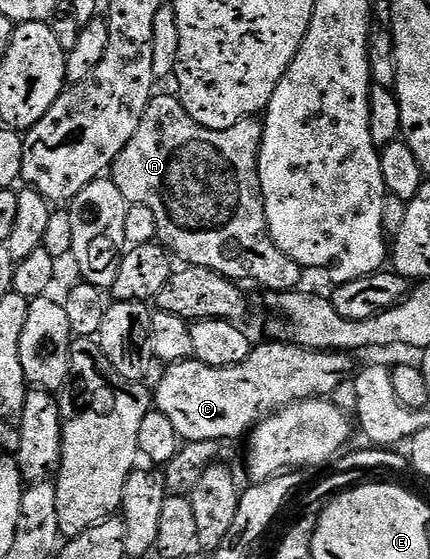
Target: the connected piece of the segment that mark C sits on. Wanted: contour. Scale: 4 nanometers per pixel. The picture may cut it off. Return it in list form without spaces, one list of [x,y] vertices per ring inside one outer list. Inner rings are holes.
[[[266,340],[252,345],[249,356],[241,360],[241,364],[229,368],[213,368],[204,362],[188,360],[172,362],[153,386],[153,406],[160,414],[164,414],[173,424],[184,443],[218,442],[226,443],[226,438],[239,438],[250,435],[251,431],[263,421],[270,418],[277,410],[292,406],[295,402],[304,402],[306,398],[327,398],[343,381],[350,379],[352,355],[334,350],[306,350],[304,346],[294,346],[291,342]]]

